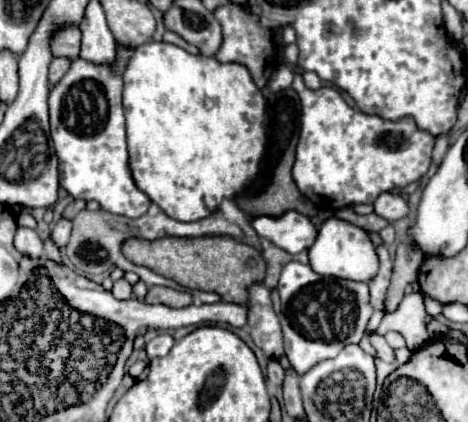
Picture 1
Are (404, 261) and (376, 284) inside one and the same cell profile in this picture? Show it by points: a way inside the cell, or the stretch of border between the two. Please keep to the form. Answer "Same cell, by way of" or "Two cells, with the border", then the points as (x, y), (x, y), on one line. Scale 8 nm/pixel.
Two cells, with the border (380, 312), (384, 309), (385, 297), (392, 277), (392, 268), (394, 265), (393, 255)

